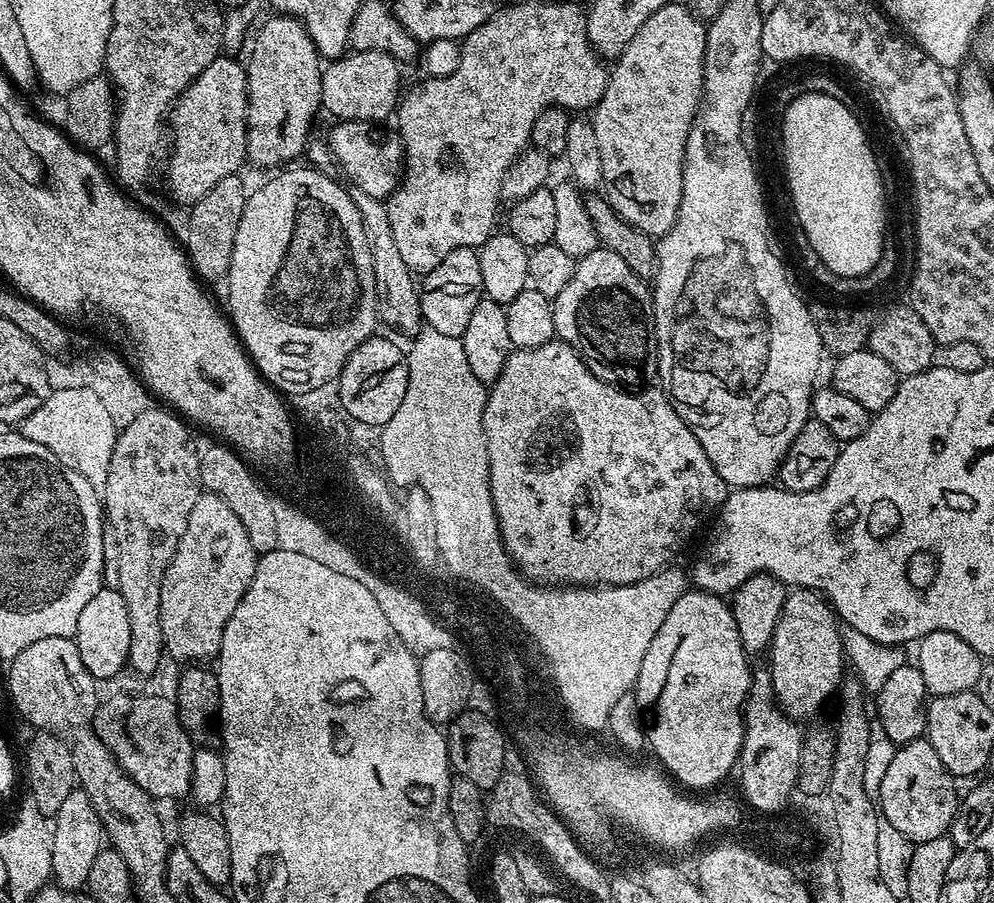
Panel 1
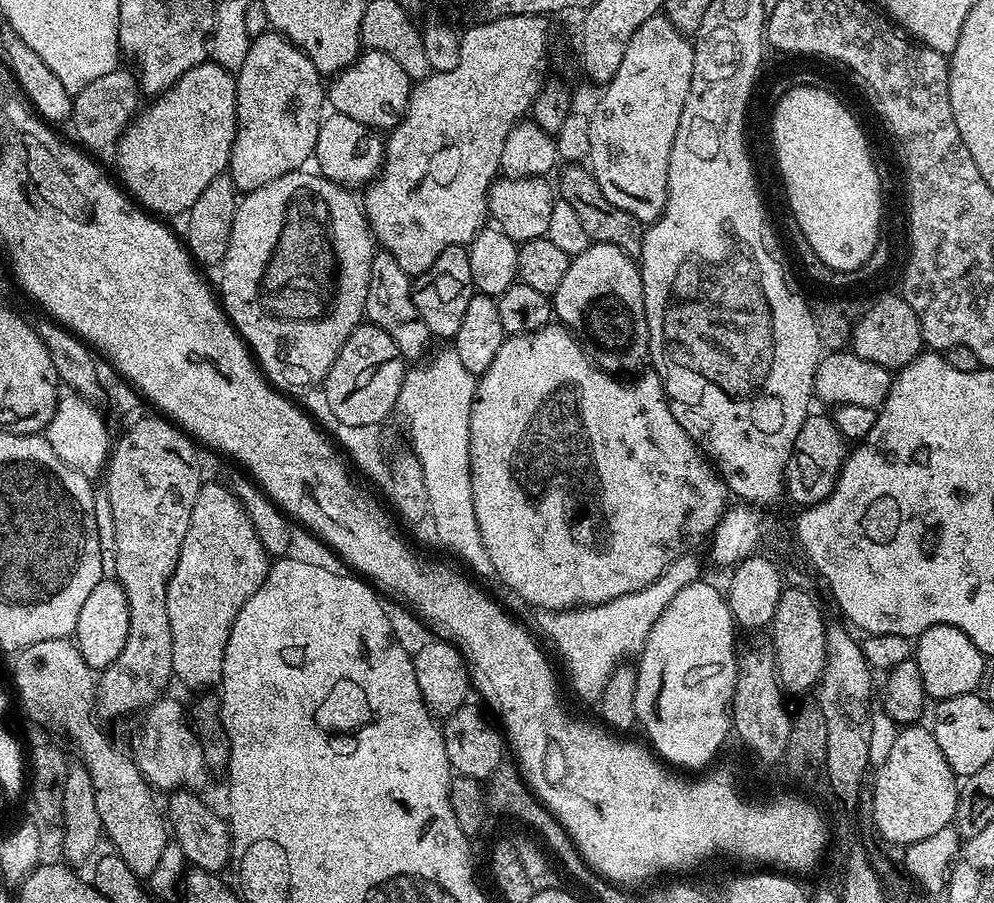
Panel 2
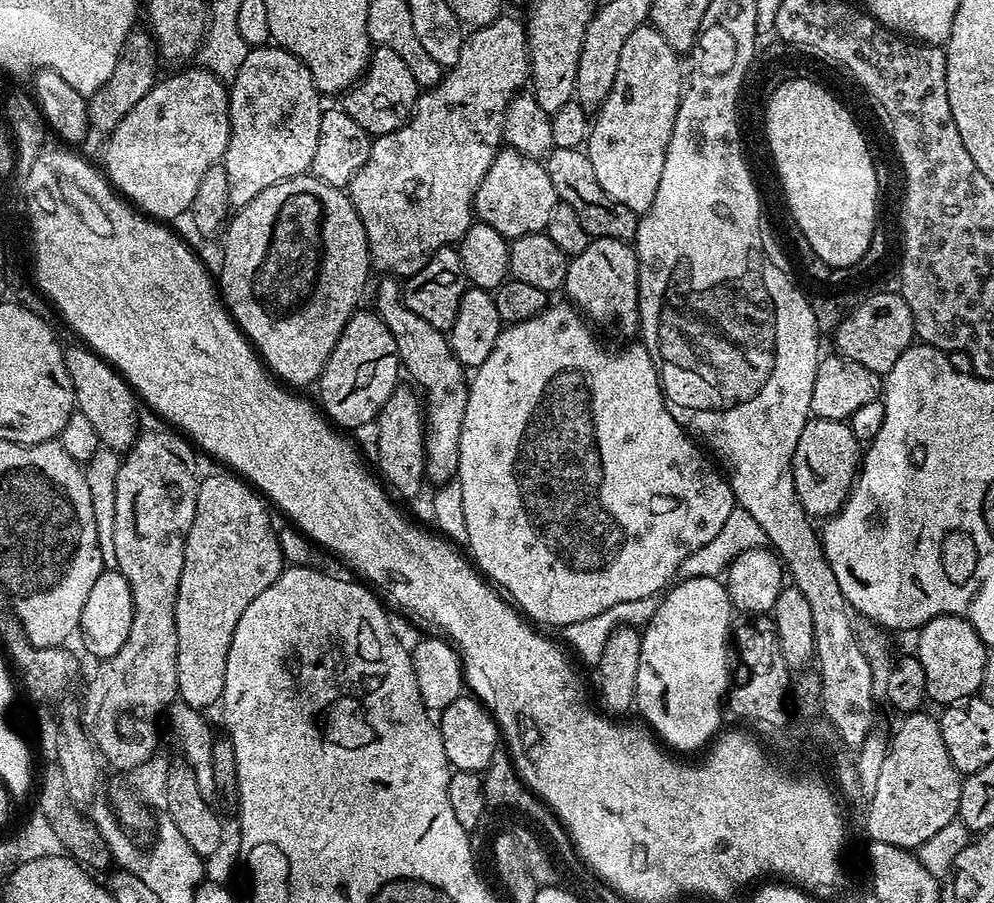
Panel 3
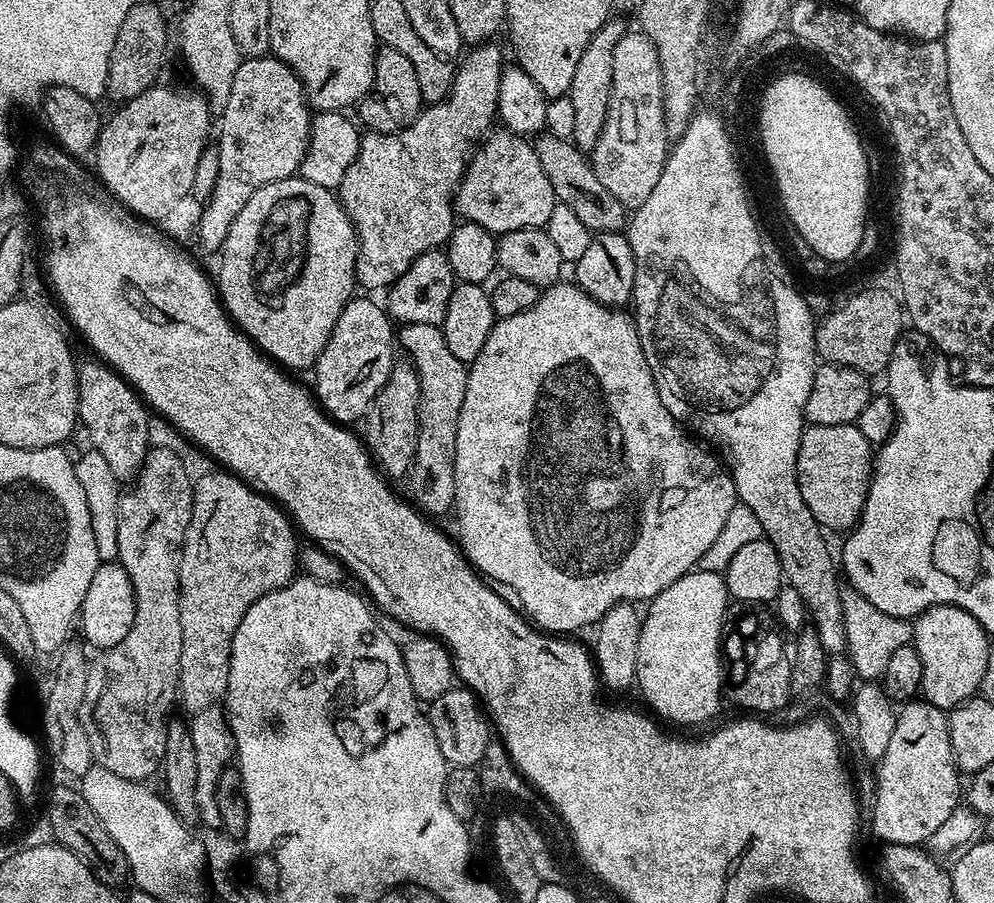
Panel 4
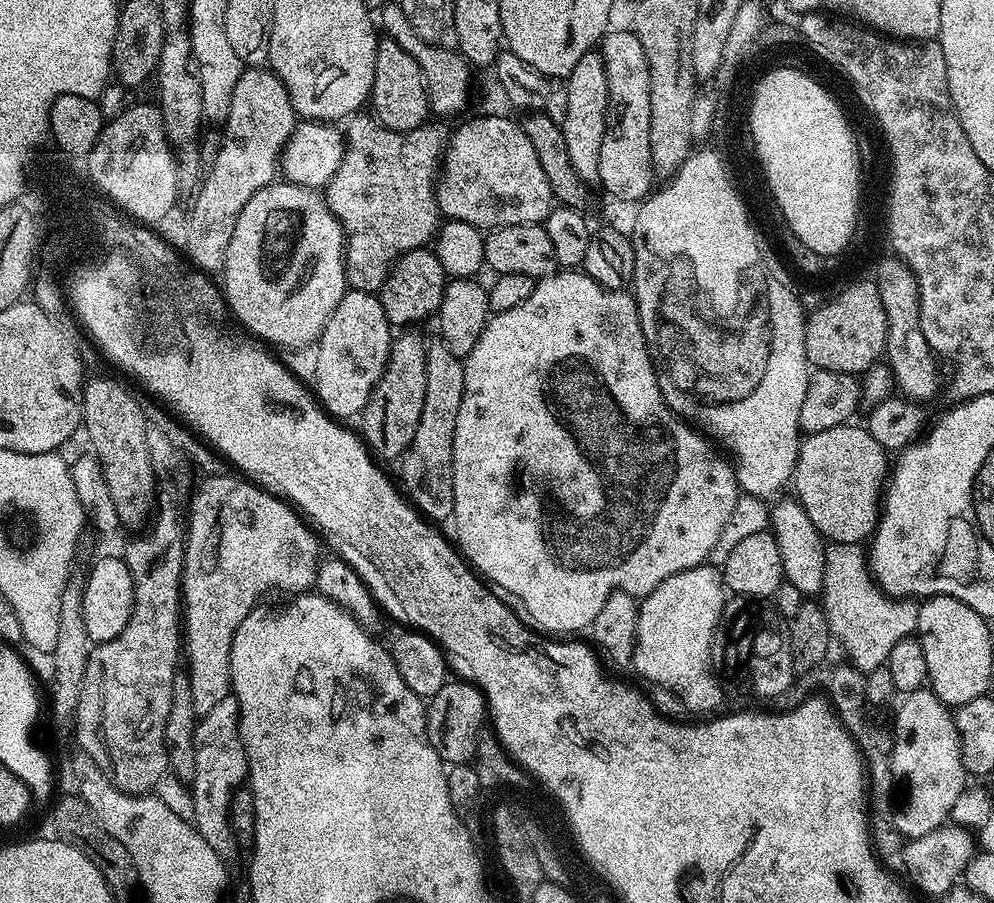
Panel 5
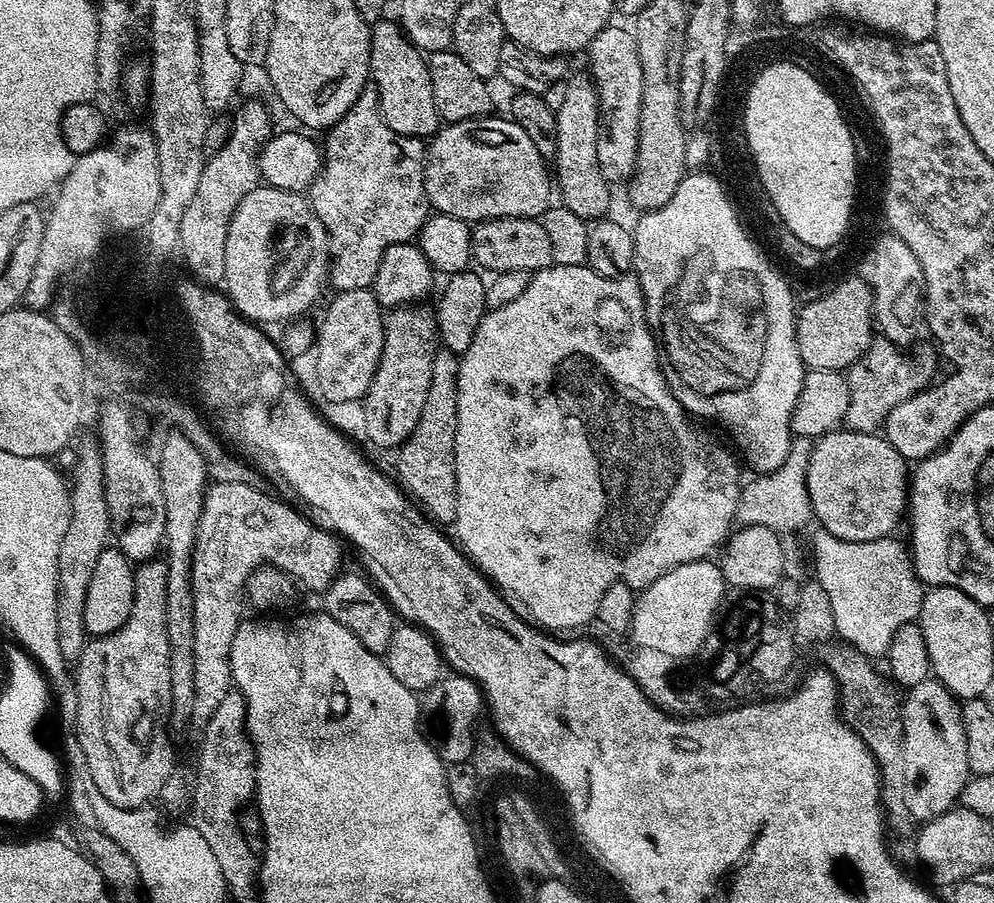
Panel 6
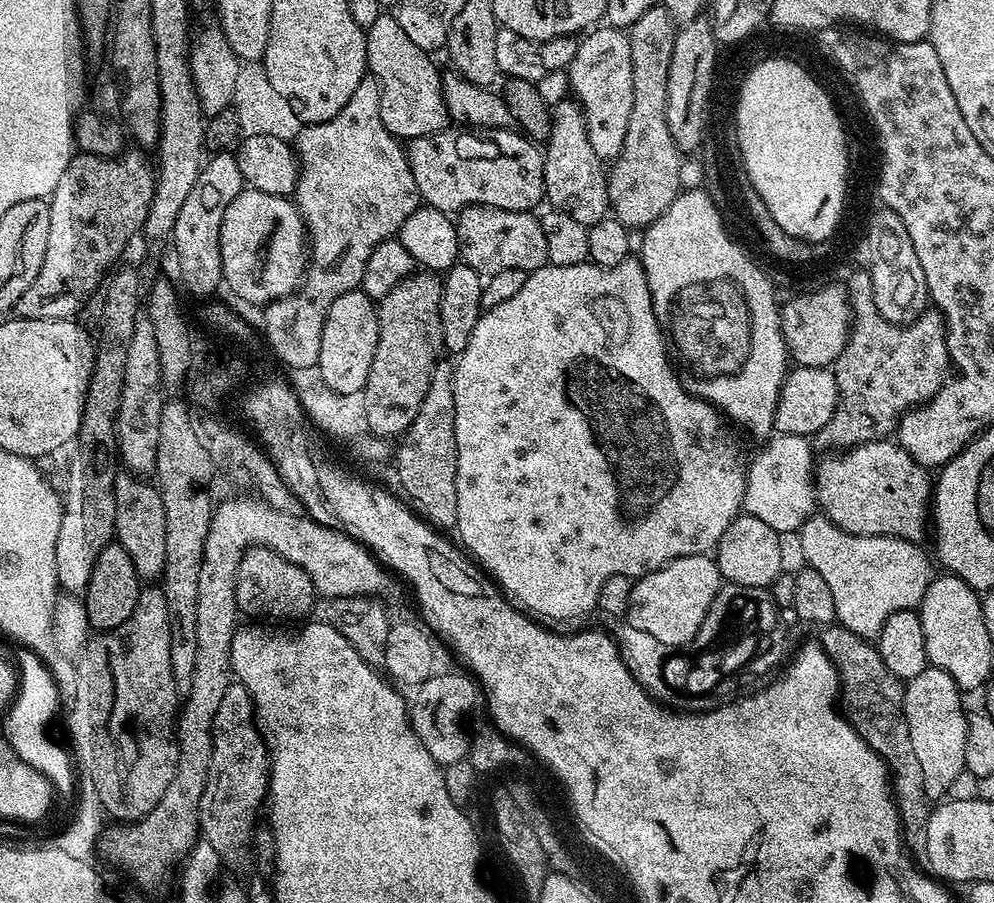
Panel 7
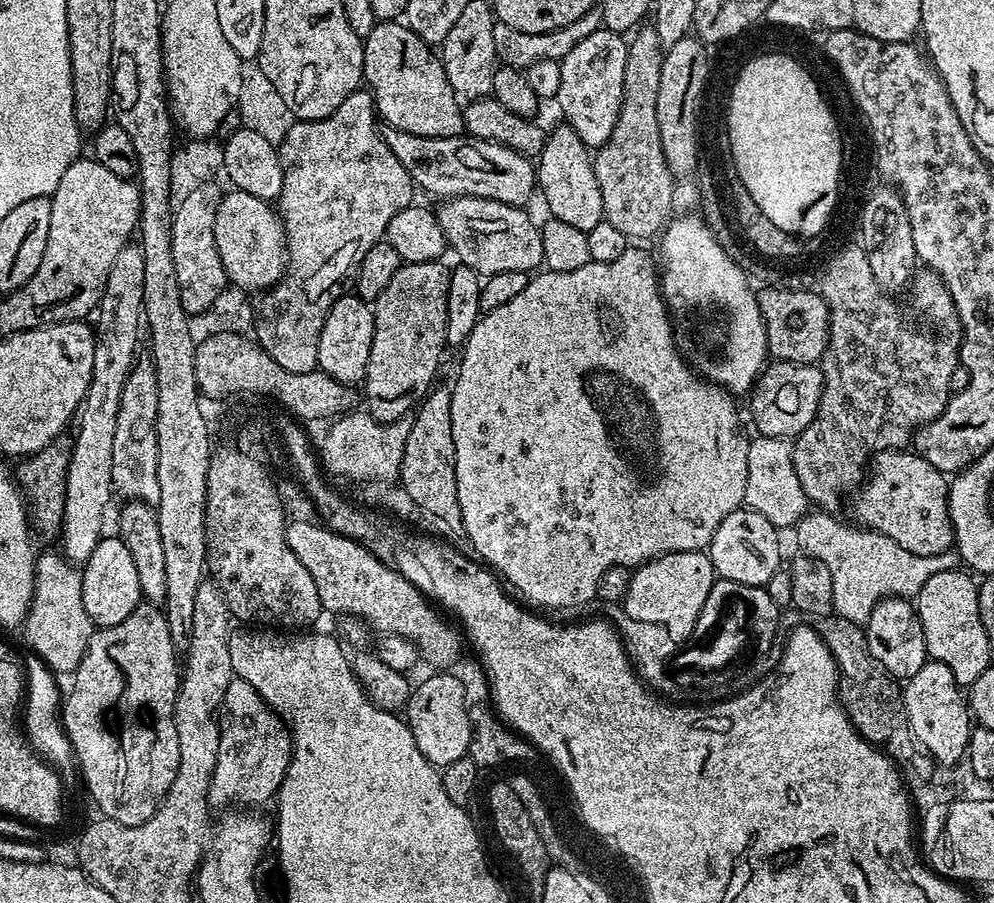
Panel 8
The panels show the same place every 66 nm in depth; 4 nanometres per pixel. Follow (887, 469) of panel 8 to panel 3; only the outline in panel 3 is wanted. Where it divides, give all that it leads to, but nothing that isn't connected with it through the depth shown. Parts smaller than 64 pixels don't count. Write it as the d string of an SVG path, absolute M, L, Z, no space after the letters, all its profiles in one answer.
M810 418L806 426L802 426L798 446L794 446L792 473L794 490L809 516L827 518L839 512L844 505L844 499L852 490L852 483L856 481L861 459L861 441L854 438L845 421Z

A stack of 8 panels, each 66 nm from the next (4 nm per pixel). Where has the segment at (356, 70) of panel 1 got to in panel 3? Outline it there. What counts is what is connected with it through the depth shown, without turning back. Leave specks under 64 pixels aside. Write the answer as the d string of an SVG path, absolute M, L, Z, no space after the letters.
M376 48L373 51L367 69L363 76L343 93L342 107L362 130L366 130L369 136L385 136L394 130L398 130L403 124L408 123L412 113L416 111L416 102L420 98L422 89L414 82L414 74L410 74L410 66L394 54L394 50Z

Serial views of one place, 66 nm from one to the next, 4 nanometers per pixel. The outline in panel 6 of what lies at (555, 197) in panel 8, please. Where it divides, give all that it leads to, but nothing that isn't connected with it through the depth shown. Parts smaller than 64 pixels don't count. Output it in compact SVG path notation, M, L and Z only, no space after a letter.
M569 75L566 80L566 94L562 97L562 106L556 109L556 121L558 122L558 150L554 157L554 184L558 189L558 196L562 199L563 207L574 210L578 218L595 222L609 215L608 207L612 204L612 192L610 182L602 174L602 166L598 166L598 134L600 133L600 99L596 84L591 75Z

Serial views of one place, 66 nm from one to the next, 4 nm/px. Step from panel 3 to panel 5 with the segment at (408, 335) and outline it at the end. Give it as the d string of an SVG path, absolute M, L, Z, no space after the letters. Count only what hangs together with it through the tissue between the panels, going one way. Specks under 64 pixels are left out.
M439 342L429 343L424 354L424 369L428 377L426 378L426 394L422 402L422 418L418 418L418 430L414 430L414 438L410 442L410 446L404 452L404 455L399 457L398 465L400 464L400 480L399 483L404 483L403 491L406 493L407 499L411 501L417 512L429 521L437 522L436 520L448 520L454 510L454 470L452 469L452 451L454 450L454 426L458 418L458 410L462 406L462 394L464 393L464 362L463 359L454 354L450 354L450 350L446 350L446 346Z

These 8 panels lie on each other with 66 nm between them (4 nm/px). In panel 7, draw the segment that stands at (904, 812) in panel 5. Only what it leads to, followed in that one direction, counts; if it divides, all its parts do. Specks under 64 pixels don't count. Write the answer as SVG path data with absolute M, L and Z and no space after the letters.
M931 666L924 668L913 680L907 681L904 690L904 717L910 734L910 746L918 766L922 766L924 790L929 797L940 796L965 771L966 726L969 713L964 712L962 690L946 674Z

